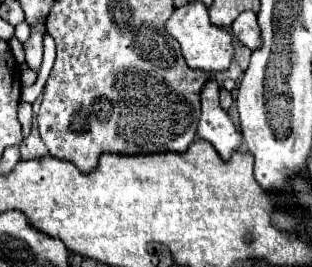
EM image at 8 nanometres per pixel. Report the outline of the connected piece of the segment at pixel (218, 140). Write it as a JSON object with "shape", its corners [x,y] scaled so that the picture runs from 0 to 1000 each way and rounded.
{"shape":[[[660,300],[647,322],[647,434],[635,457],[635,509],[667,524],[712,592],[737,592],[737,577],[769,554],[776,509],[756,494],[724,412],[705,404],[699,337],[705,322],[692,300]]]}

